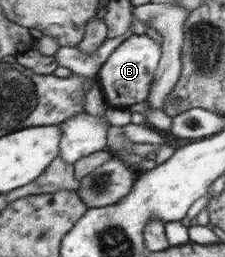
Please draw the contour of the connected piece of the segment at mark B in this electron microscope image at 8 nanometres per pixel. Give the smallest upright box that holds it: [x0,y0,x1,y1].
[97,34,162,107]

